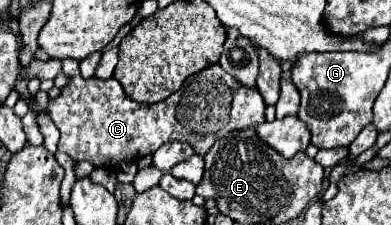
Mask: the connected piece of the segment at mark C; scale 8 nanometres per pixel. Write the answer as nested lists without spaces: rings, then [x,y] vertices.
[[[64,59],[62,65],[64,65],[62,71],[70,81],[62,89],[62,93],[56,99],[50,99],[50,103],[48,103],[52,121],[60,129],[58,151],[66,153],[74,161],[88,161],[94,167],[104,167],[104,169],[114,171],[124,161],[138,161],[146,155],[152,155],[166,141],[184,141],[194,149],[196,155],[206,157],[206,153],[210,151],[210,147],[214,145],[216,139],[226,137],[234,131],[256,127],[258,123],[264,123],[264,107],[266,105],[264,105],[262,95],[258,95],[256,89],[242,87],[220,65],[210,65],[204,71],[190,75],[176,93],[172,93],[168,99],[164,99],[160,103],[138,103],[138,101],[130,99],[114,77],[106,79],[106,81],[102,81],[98,77],[84,79],[80,75],[78,61],[74,61],[74,59]]]

